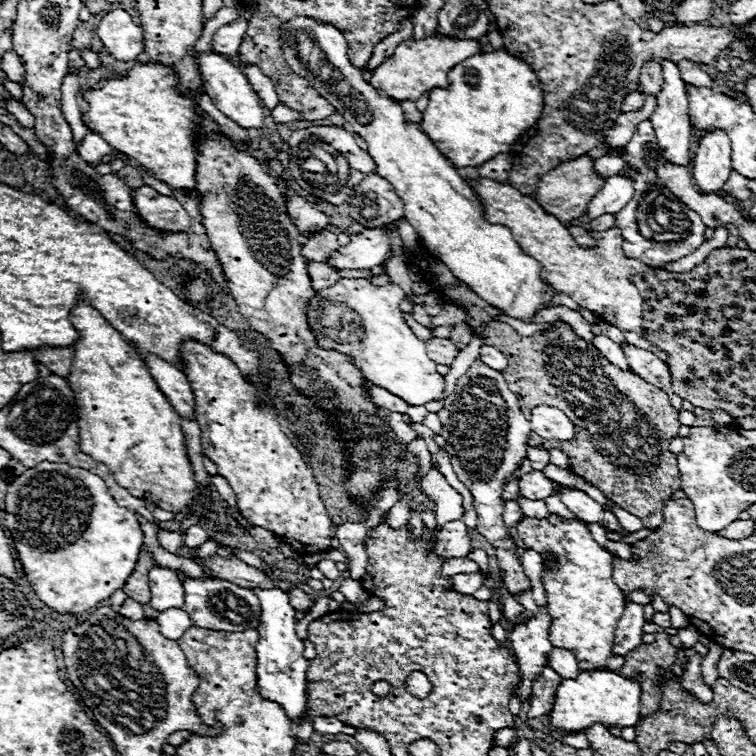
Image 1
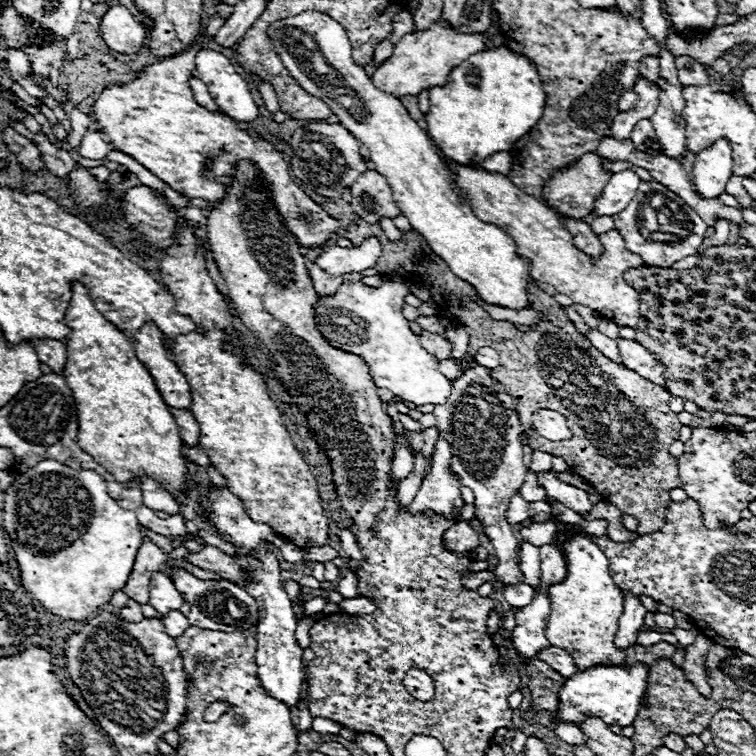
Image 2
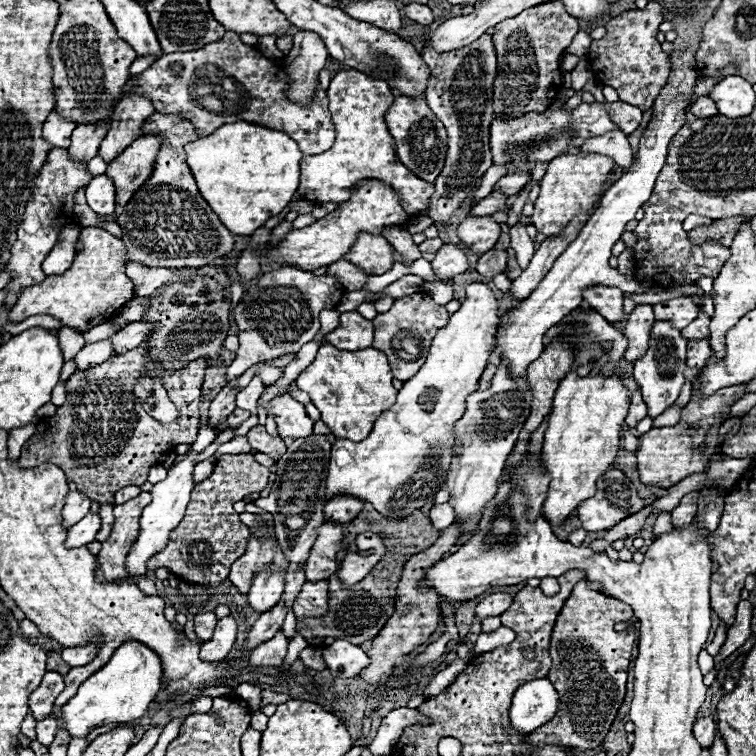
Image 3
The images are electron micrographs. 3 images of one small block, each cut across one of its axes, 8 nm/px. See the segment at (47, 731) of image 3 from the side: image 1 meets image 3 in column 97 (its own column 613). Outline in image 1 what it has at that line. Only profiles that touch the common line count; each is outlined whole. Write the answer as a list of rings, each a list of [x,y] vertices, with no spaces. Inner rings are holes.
[[[580,672],[576,680],[562,680],[556,688],[546,728],[554,730],[558,736],[564,736],[568,732],[584,732],[590,724],[606,724],[616,728],[636,726],[640,720],[640,694],[642,690],[638,682],[622,678],[616,672]]]

